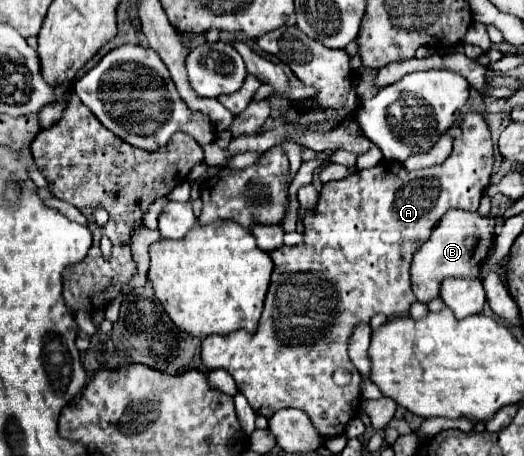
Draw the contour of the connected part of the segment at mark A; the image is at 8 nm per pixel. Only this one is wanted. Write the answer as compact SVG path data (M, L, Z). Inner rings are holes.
M466 113L464 119L460 121L460 127L462 127L462 137L460 139L454 139L454 149L452 149L452 155L440 165L440 167L430 167L430 169L422 169L422 171L404 171L404 167L400 163L394 163L394 161L382 161L378 163L376 167L372 169L366 169L366 171L356 171L344 179L338 179L338 181L330 181L330 183L324 183L322 185L322 191L320 191L320 201L318 205L314 207L314 211L310 215L304 217L304 243L302 245L294 245L294 247L280 247L276 251L270 253L272 261L274 261L274 271L272 271L272 279L270 279L270 287L268 287L268 295L264 299L264 311L262 311L262 317L258 321L258 329L254 335L248 335L246 331L236 331L236 333L230 333L230 335L208 335L202 339L202 365L208 369L208 371L216 371L216 369L224 369L228 371L236 385L238 385L238 391L248 399L250 407L258 413L258 415L264 415L266 419L270 419L280 407L296 407L296 409L302 409L314 429L320 433L322 439L332 439L332 437L340 437L344 435L346 431L346 425L356 417L358 409L360 409L360 373L354 369L350 357L348 357L348 343L350 343L350 337L352 337L352 331L358 323L368 323L374 315L386 315L388 319L394 319L394 317L404 317L408 315L412 303L416 301L414 293L412 293L412 285L410 285L410 261L412 261L412 255L416 253L416 249L430 237L434 225L442 219L442 215L450 209L466 209L466 211L476 211L478 205L480 205L480 199L482 199L482 193L484 189L488 187L490 183L490 173L492 173L492 163L494 163L494 151L492 151L492 141L490 141L490 129L488 129L488 123L484 121L484 117L480 113ZM336 369L346 369L352 373L352 381L350 385L346 387L338 387L334 385L332 381L332 373Z

